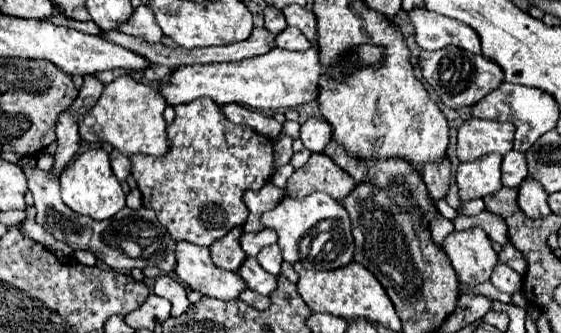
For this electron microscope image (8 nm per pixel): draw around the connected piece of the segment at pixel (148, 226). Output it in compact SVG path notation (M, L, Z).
M25 169L25 175L29 179L29 191L35 199L37 209L37 223L43 225L43 229L53 235L55 239L67 243L73 249L87 249L97 255L105 265L109 265L115 271L131 271L133 267L145 269L147 265L159 267L163 273L171 273L175 269L175 253L173 253L173 239L169 233L165 233L165 227L157 221L153 209L129 209L123 207L117 215L105 219L105 221L93 221L91 217L81 217L73 213L59 195L59 181L49 177L47 171L41 169Z

